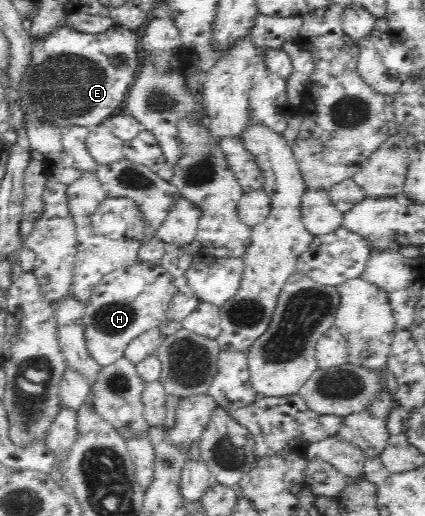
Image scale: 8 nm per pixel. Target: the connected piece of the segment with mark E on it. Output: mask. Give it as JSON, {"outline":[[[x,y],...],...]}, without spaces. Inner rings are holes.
{"outline":[[[64,22],[63,26],[60,28],[56,28],[56,30],[52,30],[48,36],[45,38],[36,38],[32,37],[32,34],[29,34],[29,39],[32,40],[32,52],[30,52],[30,64],[28,64],[28,68],[26,68],[26,72],[24,72],[24,78],[20,80],[19,86],[21,88],[18,90],[18,94],[16,97],[16,104],[19,104],[23,111],[23,119],[20,129],[22,132],[26,130],[27,124],[30,121],[40,121],[42,124],[50,123],[50,125],[57,126],[58,128],[67,127],[67,126],[81,126],[81,127],[89,127],[93,128],[95,125],[100,123],[107,123],[108,118],[112,115],[116,114],[116,110],[120,108],[124,103],[124,98],[126,98],[126,94],[128,94],[129,89],[131,88],[130,84],[134,82],[134,78],[136,78],[139,63],[138,63],[138,38],[136,34],[131,29],[126,29],[125,27],[116,26],[112,28],[112,30],[108,30],[108,32],[102,32],[102,34],[87,34],[84,32],[79,32],[68,23]]]}

